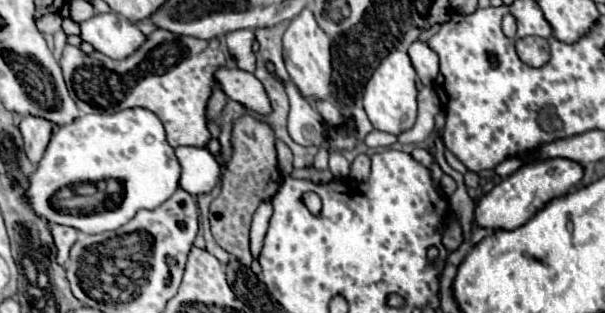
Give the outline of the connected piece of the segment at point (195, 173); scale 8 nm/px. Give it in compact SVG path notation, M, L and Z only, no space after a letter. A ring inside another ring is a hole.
M180 146L176 148L176 158L182 166L180 186L192 194L208 194L220 180L220 164L206 148Z

